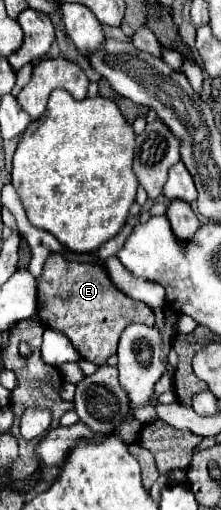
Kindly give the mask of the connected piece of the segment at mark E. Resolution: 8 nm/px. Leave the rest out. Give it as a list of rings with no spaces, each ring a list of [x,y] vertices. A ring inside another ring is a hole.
[[[60,253],[52,255],[52,267],[42,273],[40,279],[40,307],[38,317],[44,327],[62,331],[78,353],[96,365],[104,365],[104,361],[116,353],[118,335],[130,323],[146,323],[154,325],[154,311],[124,295],[108,277],[106,269],[92,263],[76,263],[66,261]]]

